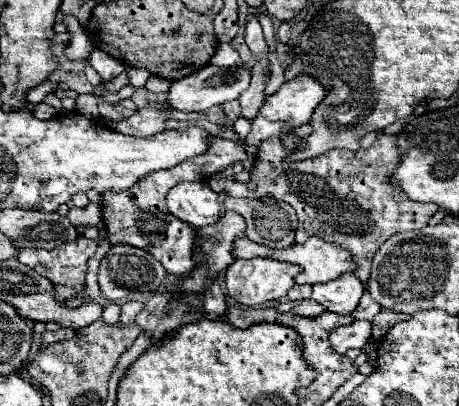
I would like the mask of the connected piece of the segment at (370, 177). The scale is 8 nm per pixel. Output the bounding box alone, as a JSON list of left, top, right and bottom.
[208,135,438,283]

